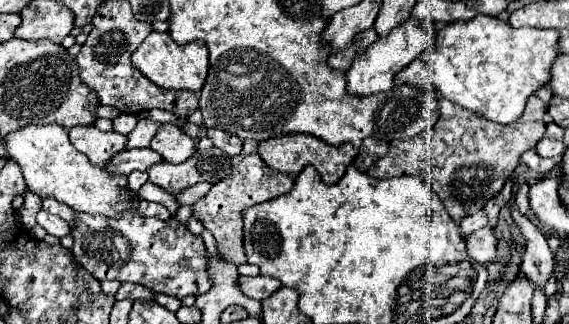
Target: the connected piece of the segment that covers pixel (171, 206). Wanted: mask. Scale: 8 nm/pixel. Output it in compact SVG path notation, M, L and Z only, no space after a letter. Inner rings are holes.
M149 181L140 188L138 195L143 200L165 205L172 217L174 217L180 207L172 194L169 194L167 191Z

